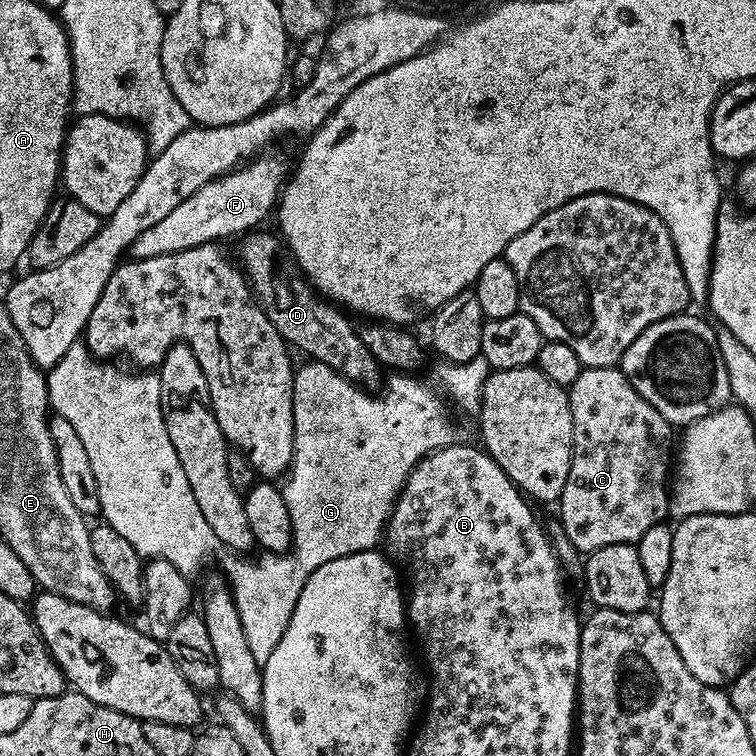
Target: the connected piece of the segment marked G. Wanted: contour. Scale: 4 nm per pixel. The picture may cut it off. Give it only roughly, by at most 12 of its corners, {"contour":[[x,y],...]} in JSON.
{"contour":[[330,366],[292,378],[292,546],[260,554],[260,665],[318,566],[377,547],[364,524],[364,391]]}

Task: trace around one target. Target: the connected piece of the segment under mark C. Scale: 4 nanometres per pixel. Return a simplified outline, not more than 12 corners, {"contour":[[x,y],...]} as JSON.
{"contour":[[619,367],[567,389],[576,551],[669,519],[673,425]]}

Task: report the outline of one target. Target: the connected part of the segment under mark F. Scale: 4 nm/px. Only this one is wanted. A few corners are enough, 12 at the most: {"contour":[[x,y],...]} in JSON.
{"contour":[[253,156],[134,238],[131,259],[243,237],[273,215],[284,160]]}

